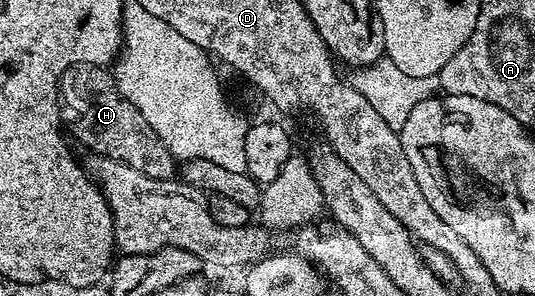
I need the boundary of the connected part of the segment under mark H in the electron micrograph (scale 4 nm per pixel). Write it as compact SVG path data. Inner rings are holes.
M72 64L59 81L59 103L61 105L61 118L68 135L74 141L89 147L88 151L94 156L106 156L115 162L123 162L123 166L131 166L131 170L139 170L139 174L147 174L147 178L159 178L160 180L172 180L178 175L179 161L176 156L167 150L163 138L147 126L147 118L123 98L123 94L117 88L117 81L108 67L99 64Z

